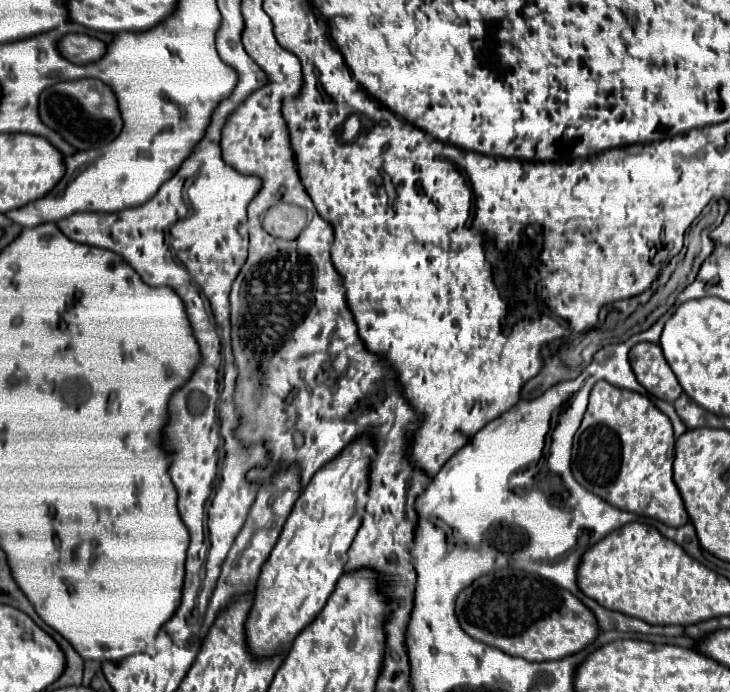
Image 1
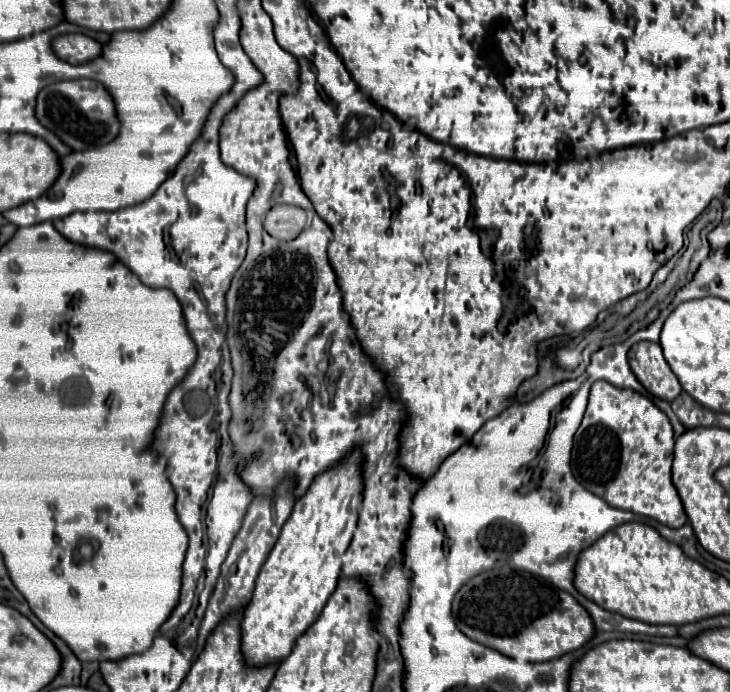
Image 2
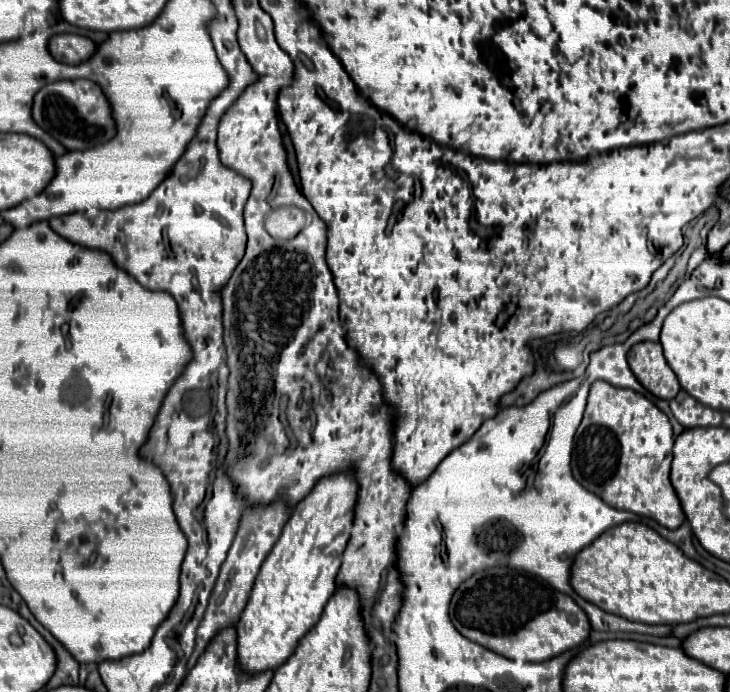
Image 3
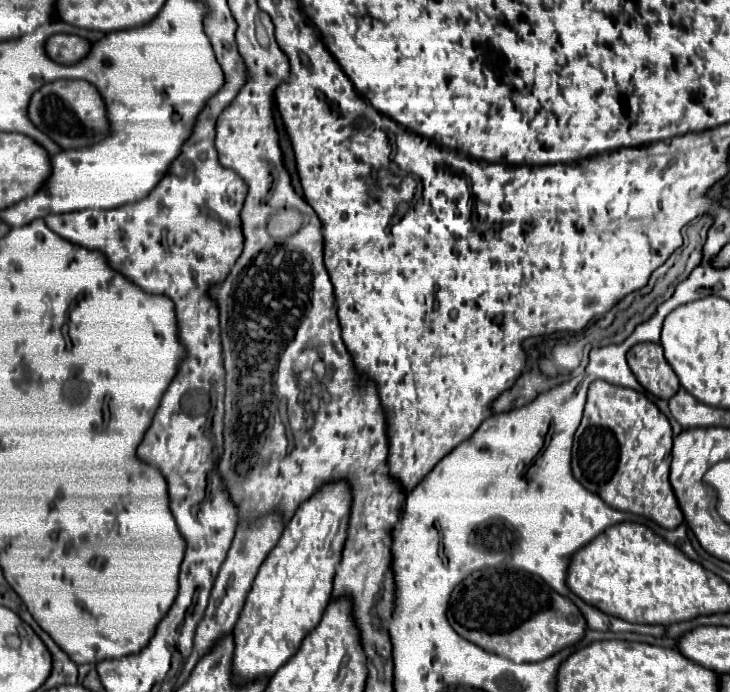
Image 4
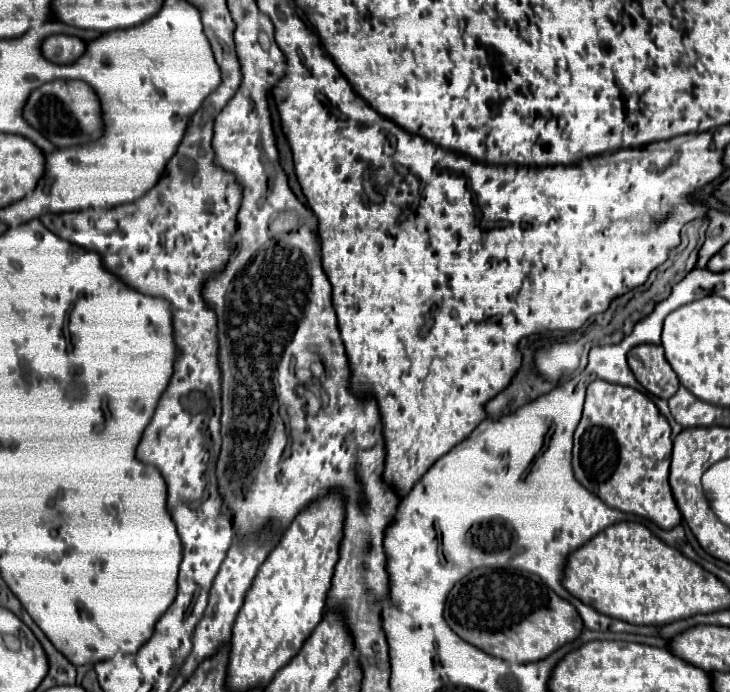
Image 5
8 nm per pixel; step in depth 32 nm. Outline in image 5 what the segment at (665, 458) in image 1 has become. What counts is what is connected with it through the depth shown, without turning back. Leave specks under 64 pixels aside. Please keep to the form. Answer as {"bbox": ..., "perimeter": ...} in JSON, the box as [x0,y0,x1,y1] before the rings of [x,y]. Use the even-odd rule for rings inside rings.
{"bbox":[574,380,682,530],"perimeter":[[[594,380],[588,386],[582,420],[574,432],[574,476],[608,506],[638,514],[672,530],[682,522],[668,484],[672,432],[664,414],[642,392]]]}

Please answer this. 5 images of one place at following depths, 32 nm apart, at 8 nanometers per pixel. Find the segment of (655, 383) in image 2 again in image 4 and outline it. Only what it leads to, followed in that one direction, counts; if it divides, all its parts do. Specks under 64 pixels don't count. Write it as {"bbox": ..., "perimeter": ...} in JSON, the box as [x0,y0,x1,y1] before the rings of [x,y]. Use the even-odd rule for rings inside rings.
{"bbox":[628,342,680,400],"perimeter":[[[642,342],[632,346],[632,350],[628,350],[628,366],[646,392],[656,398],[670,400],[680,390],[680,382],[674,370],[666,364],[660,344]]]}

